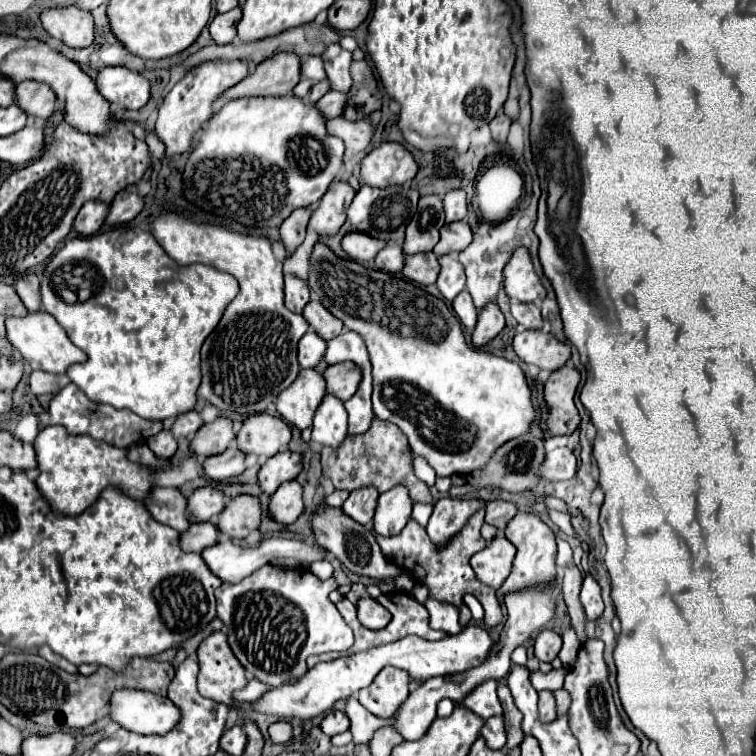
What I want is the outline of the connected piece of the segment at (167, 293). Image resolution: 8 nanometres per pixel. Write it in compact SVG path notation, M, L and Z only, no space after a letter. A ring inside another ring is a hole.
M125 226L105 230L95 236L65 240L47 262L41 280L41 302L45 302L43 310L55 316L69 340L89 356L87 362L71 364L67 368L71 382L79 386L91 402L111 404L119 410L127 408L149 420L165 420L195 408L195 392L201 382L201 344L213 332L225 306L237 296L237 292L239 284L231 274L205 264L179 266L147 230ZM77 280L87 280L87 284L91 284L91 296L85 302L67 304L57 294L57 288L61 284L69 286L69 282Z

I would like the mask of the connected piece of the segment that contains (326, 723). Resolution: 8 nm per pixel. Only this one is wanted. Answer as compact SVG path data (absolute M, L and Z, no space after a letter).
M331 710L323 722L321 722L321 728L327 736L335 736L335 734L341 734L345 730L349 730L349 718L345 712L341 710Z

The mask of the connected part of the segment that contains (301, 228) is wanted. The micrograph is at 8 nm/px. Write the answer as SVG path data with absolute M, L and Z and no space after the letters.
M299 208L281 224L281 240L287 248L287 254L291 254L305 240L305 228L309 218L311 208Z

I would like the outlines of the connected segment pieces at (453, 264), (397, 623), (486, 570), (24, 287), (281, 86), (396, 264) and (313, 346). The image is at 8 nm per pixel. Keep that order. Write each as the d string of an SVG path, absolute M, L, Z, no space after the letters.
M439 256L439 280L437 288L447 298L453 300L461 290L465 290L465 270L455 256Z
M403 592L385 594L381 602L385 604L385 608L391 612L393 618L391 618L391 622L389 622L387 628L377 630L377 632L367 630L365 626L361 626L357 618L356 605L350 602L347 598L344 598L341 602L336 604L341 616L345 618L345 622L347 622L347 624L353 628L353 632L355 632L355 644L353 644L353 648L351 648L351 654L369 650L369 648L373 648L373 646L383 646L383 644L389 644L389 642L397 642L399 638L409 636L409 634L415 634L415 636L419 636L419 638L427 638L427 640L441 640L441 638L447 636L447 634L443 634L443 632L435 632L435 630L429 628L429 614L427 614L425 606L421 606L419 602L415 602L409 594L403 594Z
M499 532L481 552L471 558L471 568L483 584L491 586L493 590L499 590L509 576L513 558L515 546L503 536L503 532Z
M23 274L17 284L15 284L15 290L21 298L21 302L25 304L25 308L29 312L33 310L39 310L39 278L35 274Z
M279 52L243 78L243 82L229 88L221 98L243 96L287 96L301 80L301 58L297 54Z
M387 244L377 256L375 256L375 268L377 270L383 270L383 272L389 272L389 274L395 274L403 268L403 260L405 260L405 254L399 246L391 246Z
M307 330L299 340L299 364L301 368L315 368L325 354L325 340L319 338L313 330Z

